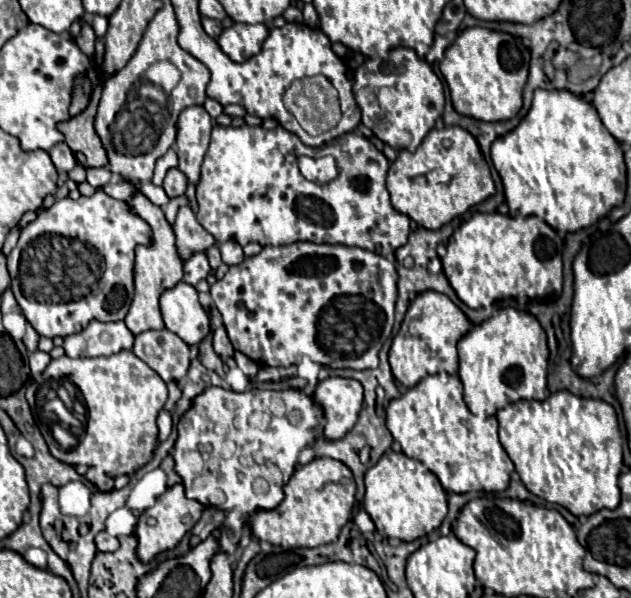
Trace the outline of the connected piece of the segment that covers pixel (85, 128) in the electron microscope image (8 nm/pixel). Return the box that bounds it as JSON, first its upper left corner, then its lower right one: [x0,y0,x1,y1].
[58,67,108,168]

